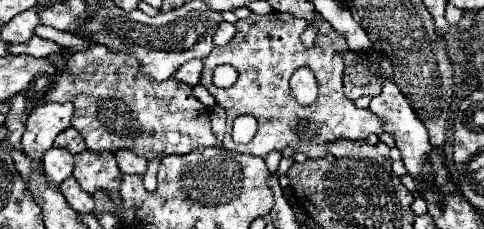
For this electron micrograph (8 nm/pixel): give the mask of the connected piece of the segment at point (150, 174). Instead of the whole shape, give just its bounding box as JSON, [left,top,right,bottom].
[143,160,161,192]

